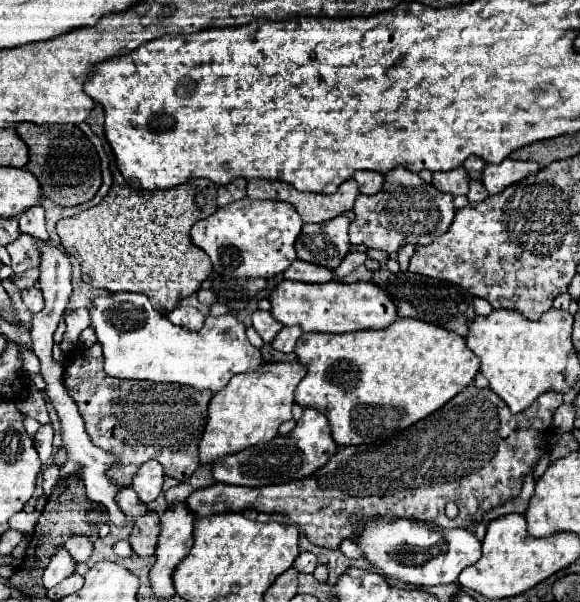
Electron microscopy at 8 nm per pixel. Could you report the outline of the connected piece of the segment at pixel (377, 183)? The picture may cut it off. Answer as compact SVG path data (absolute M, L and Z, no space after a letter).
M356 172L354 180L362 194L378 194L384 186L384 174L380 172Z

